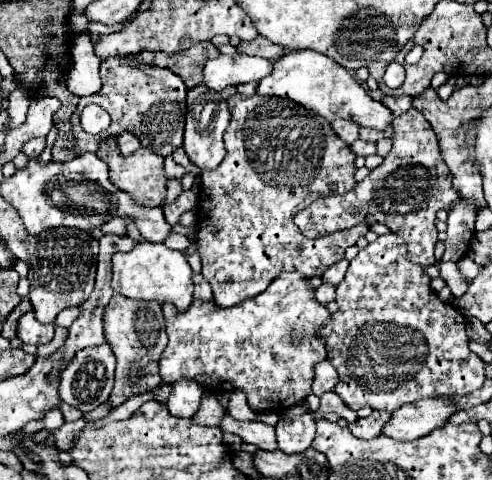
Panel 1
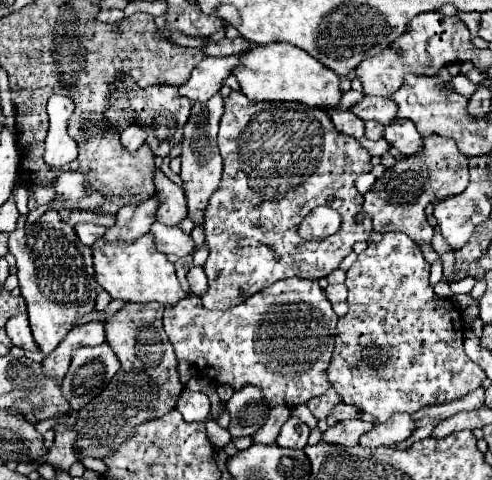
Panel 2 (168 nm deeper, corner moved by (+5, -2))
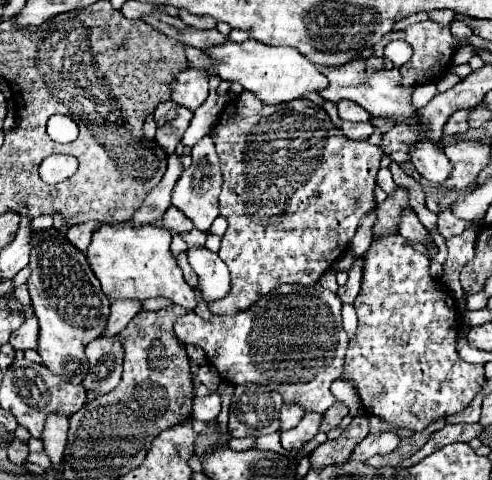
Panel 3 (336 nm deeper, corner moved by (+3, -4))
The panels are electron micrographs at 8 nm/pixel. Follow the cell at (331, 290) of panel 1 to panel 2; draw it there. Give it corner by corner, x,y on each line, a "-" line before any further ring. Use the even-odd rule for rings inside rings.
329,285
325,289
325,297
331,301
331,303
341,303
347,299
347,287
345,285

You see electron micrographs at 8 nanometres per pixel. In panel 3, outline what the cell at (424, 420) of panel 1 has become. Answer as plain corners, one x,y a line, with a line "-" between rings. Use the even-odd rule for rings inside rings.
379,433
379,435
367,435
355,449
351,459
355,461
367,461
373,455
387,455
395,451
399,445
399,437
395,433

